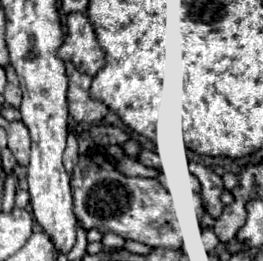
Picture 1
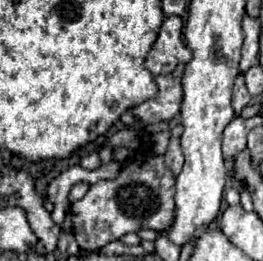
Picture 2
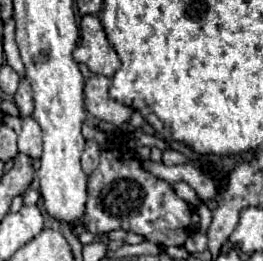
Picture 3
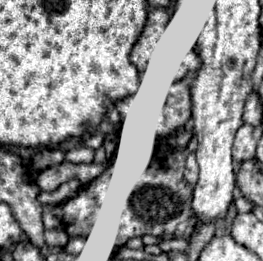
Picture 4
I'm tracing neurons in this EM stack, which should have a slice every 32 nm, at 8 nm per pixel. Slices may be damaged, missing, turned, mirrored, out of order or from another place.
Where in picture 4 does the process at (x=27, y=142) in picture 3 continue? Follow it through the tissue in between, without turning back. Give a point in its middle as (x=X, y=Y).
(x=244, y=141)

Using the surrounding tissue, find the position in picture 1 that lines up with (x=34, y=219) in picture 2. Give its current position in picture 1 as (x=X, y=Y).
(x=240, y=214)

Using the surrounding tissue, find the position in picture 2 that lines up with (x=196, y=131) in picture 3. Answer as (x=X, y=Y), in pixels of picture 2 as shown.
(x=65, y=132)

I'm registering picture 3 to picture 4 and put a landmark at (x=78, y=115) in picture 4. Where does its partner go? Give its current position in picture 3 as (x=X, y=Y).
(x=175, y=120)

